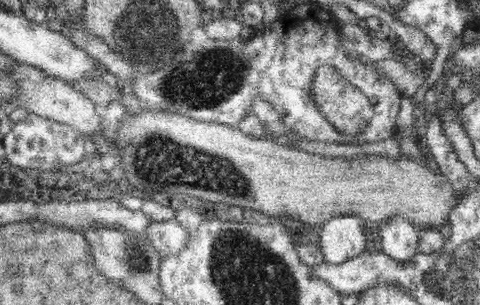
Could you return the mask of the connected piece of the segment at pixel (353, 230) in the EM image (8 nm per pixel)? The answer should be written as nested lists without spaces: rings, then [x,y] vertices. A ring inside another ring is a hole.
[[[342,215],[322,223],[319,247],[323,259],[340,264],[358,257],[366,249],[366,222],[355,215]]]

